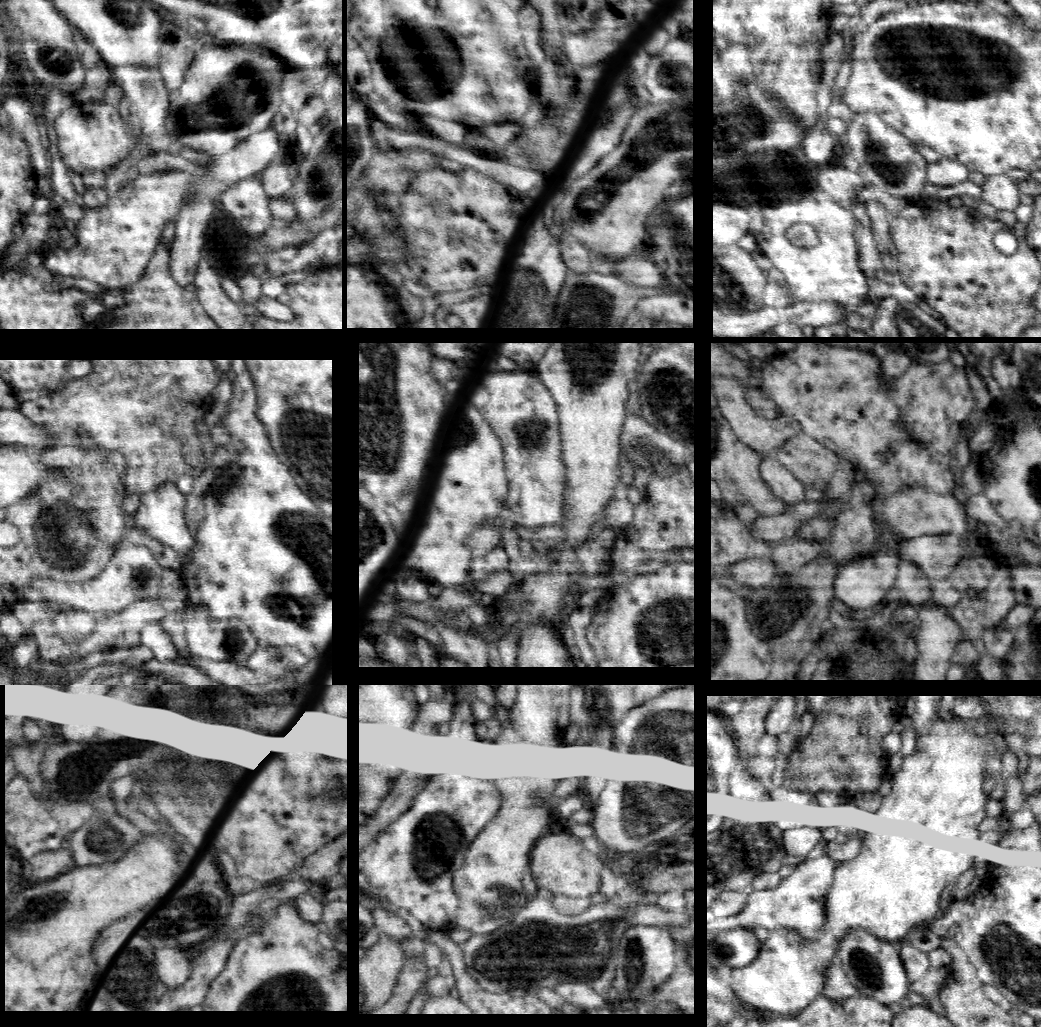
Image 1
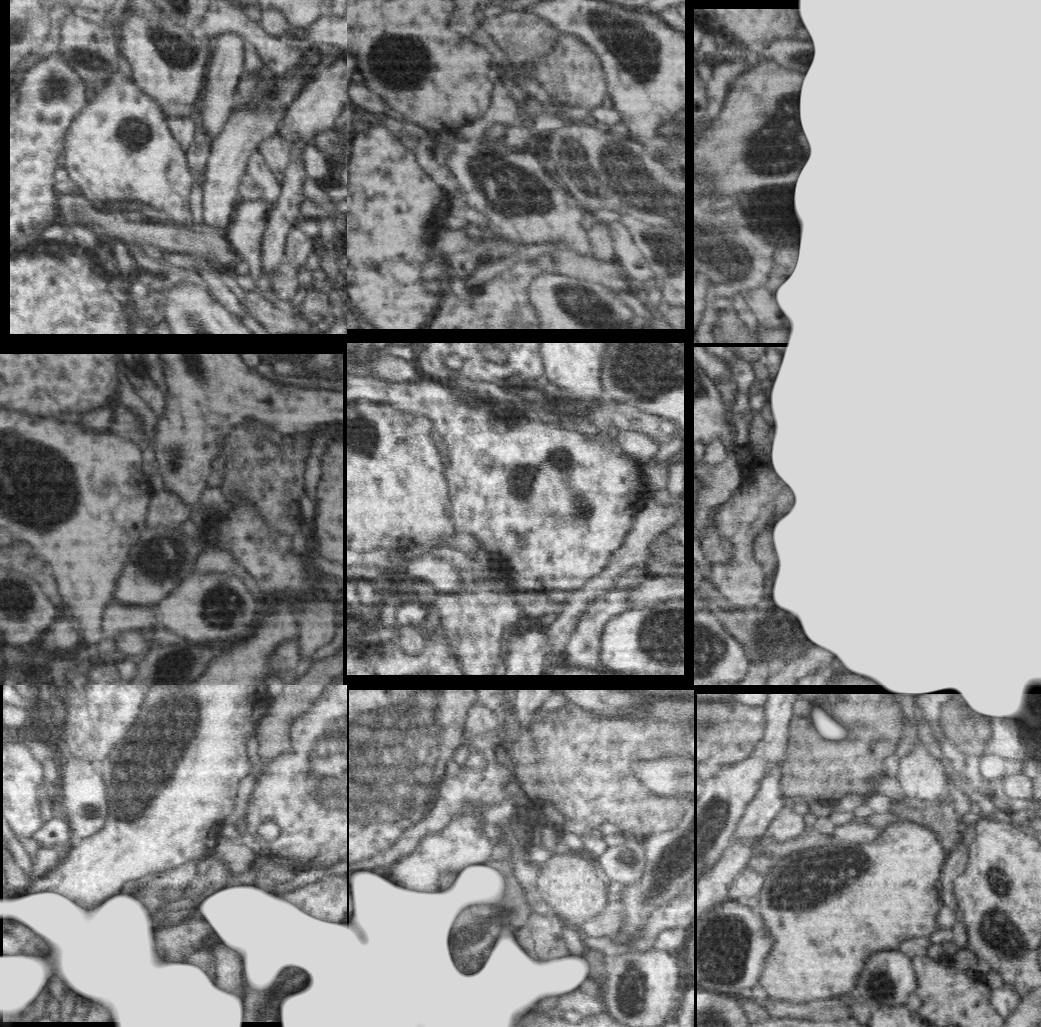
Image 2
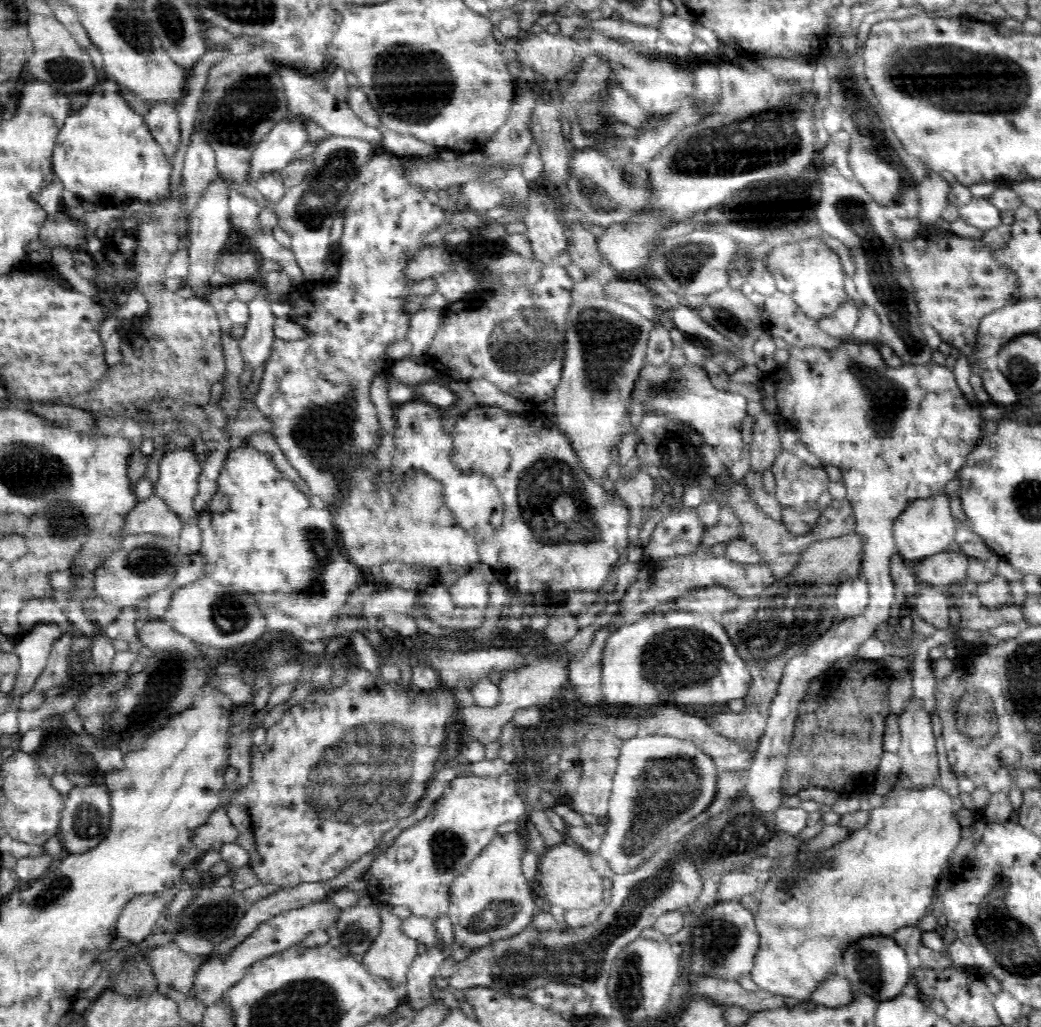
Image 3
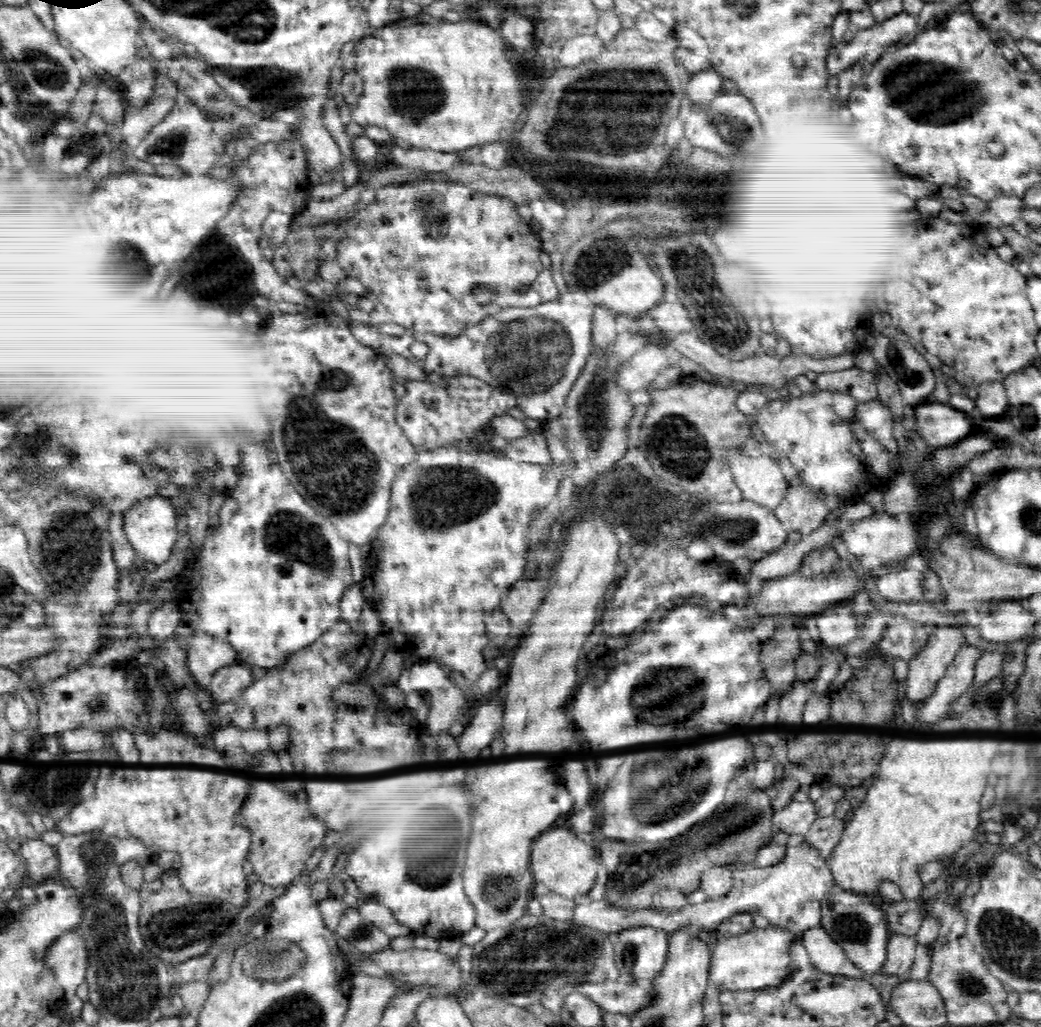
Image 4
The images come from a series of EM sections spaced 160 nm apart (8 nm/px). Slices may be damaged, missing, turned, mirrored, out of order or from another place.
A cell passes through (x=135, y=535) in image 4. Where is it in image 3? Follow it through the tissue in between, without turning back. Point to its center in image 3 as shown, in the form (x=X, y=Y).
(x=179, y=471)

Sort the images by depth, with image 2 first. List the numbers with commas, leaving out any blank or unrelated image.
2, 3, 1, 4

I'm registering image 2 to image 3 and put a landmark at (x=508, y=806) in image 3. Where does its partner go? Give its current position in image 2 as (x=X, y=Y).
(x=510, y=811)

